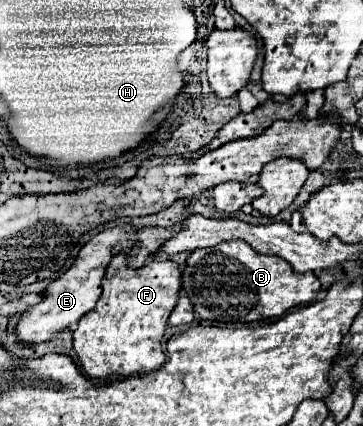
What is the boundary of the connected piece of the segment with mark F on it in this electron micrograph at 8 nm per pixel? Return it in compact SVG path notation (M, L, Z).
M126 254L114 256L102 280L100 300L80 318L74 330L74 350L82 370L96 380L158 370L164 364L160 342L168 326L168 316L178 302L180 288L182 272L176 262L150 260L144 268L132 270Z

